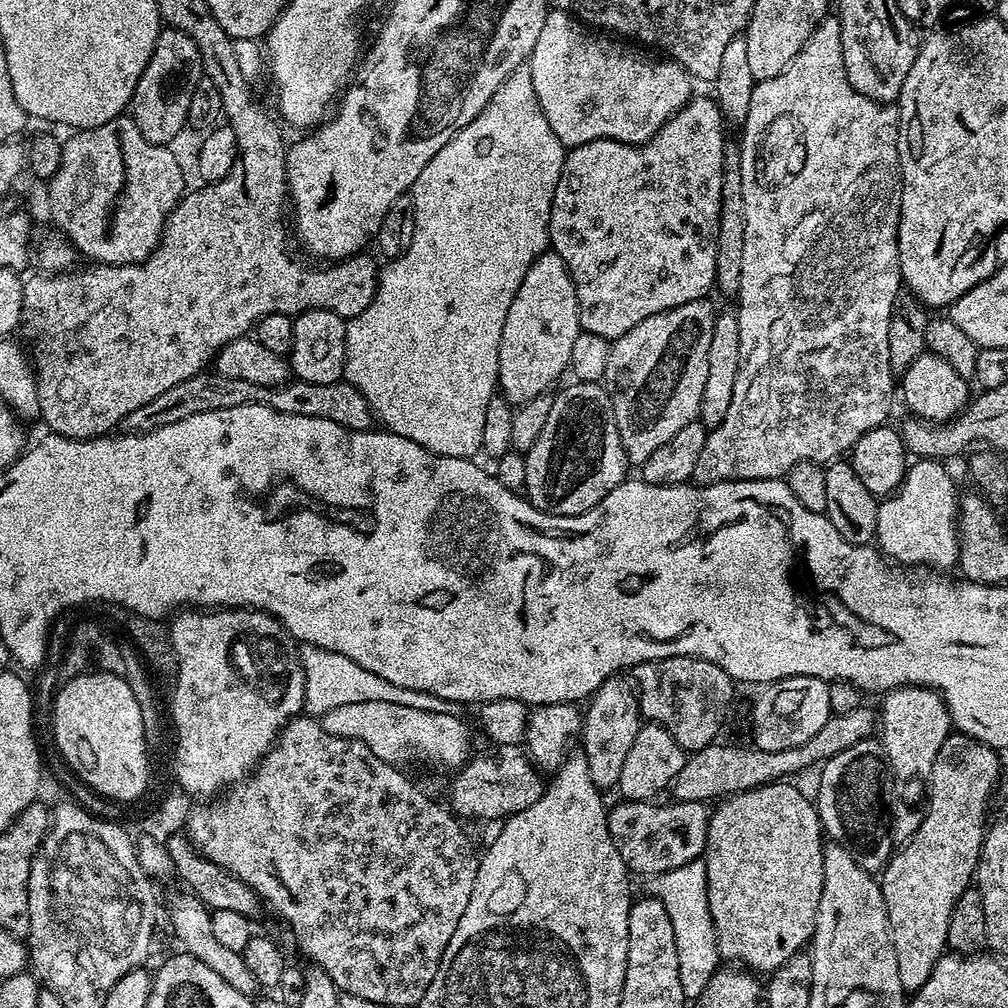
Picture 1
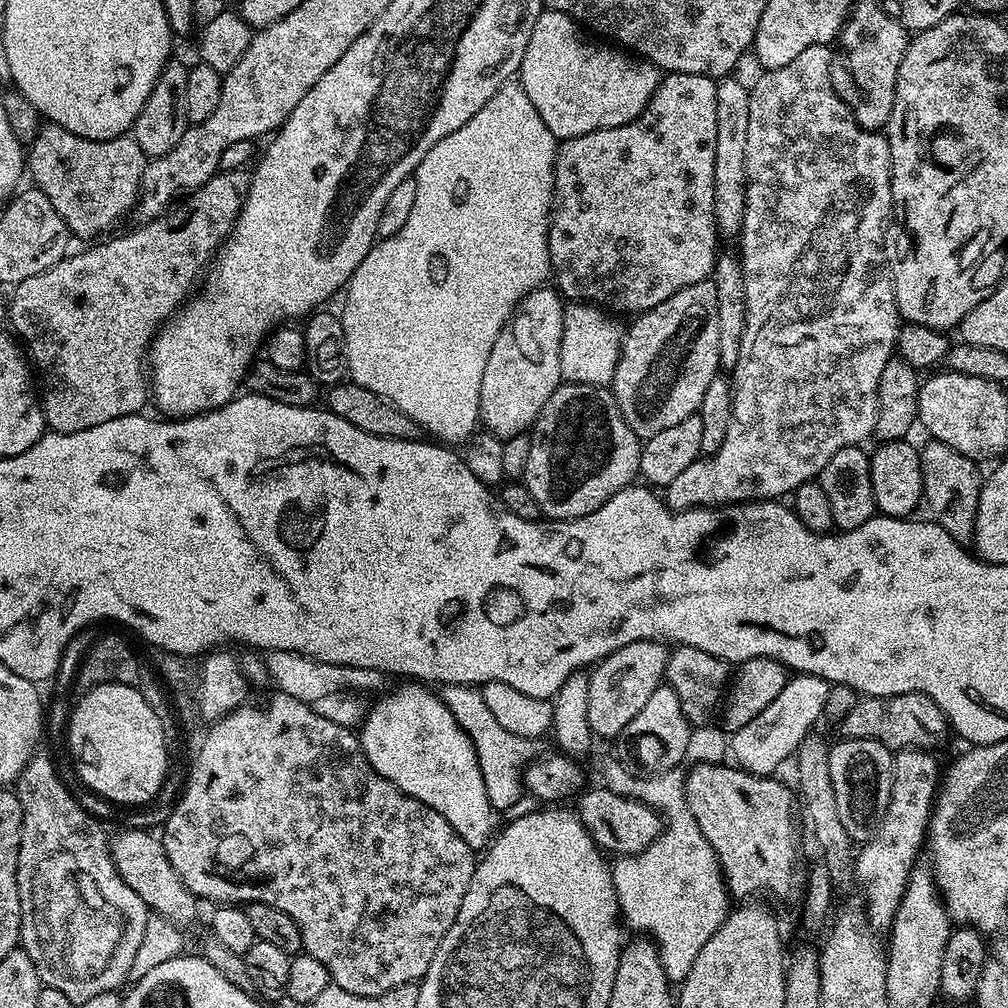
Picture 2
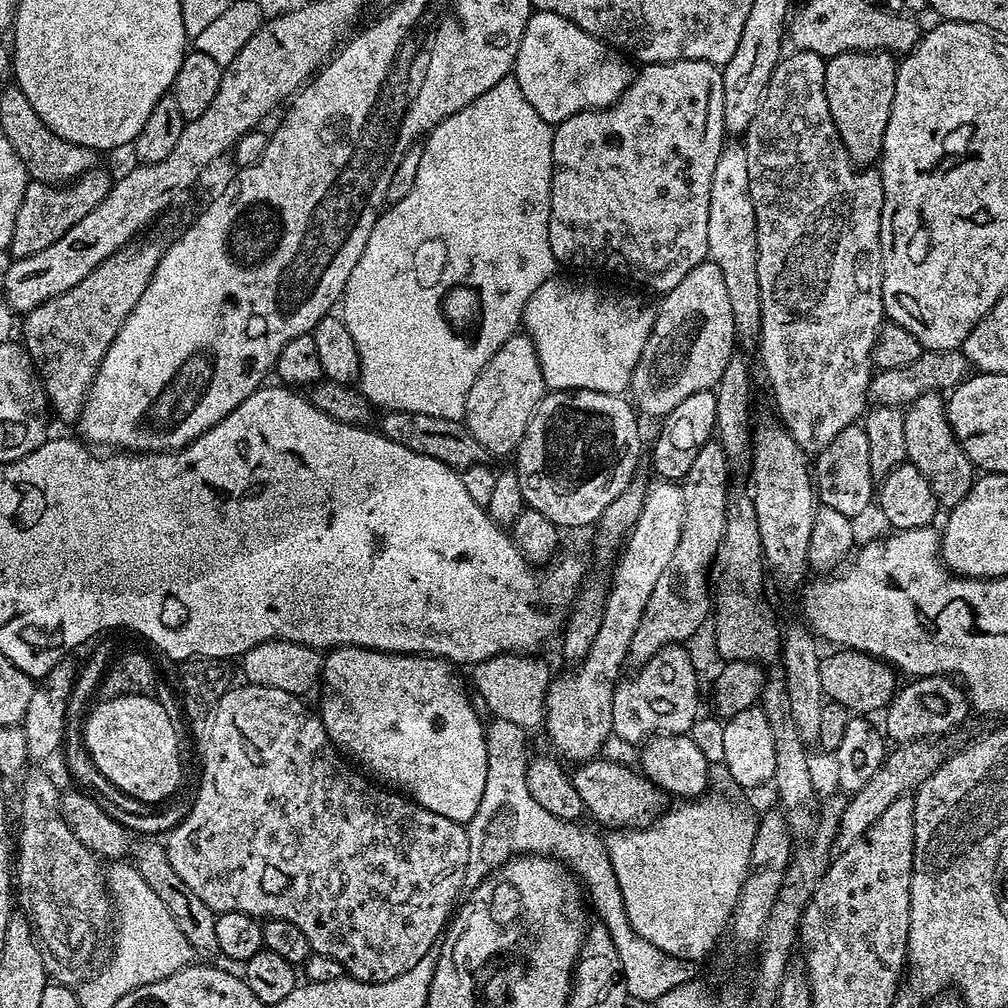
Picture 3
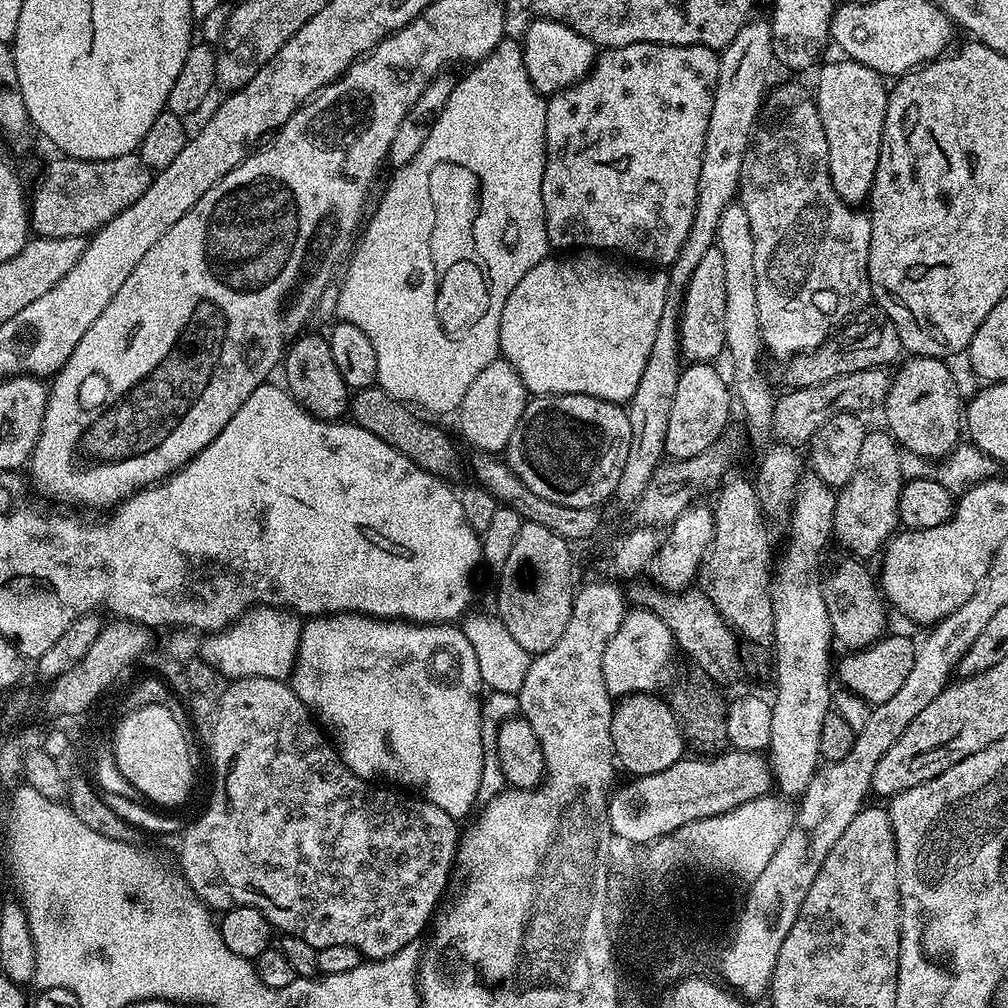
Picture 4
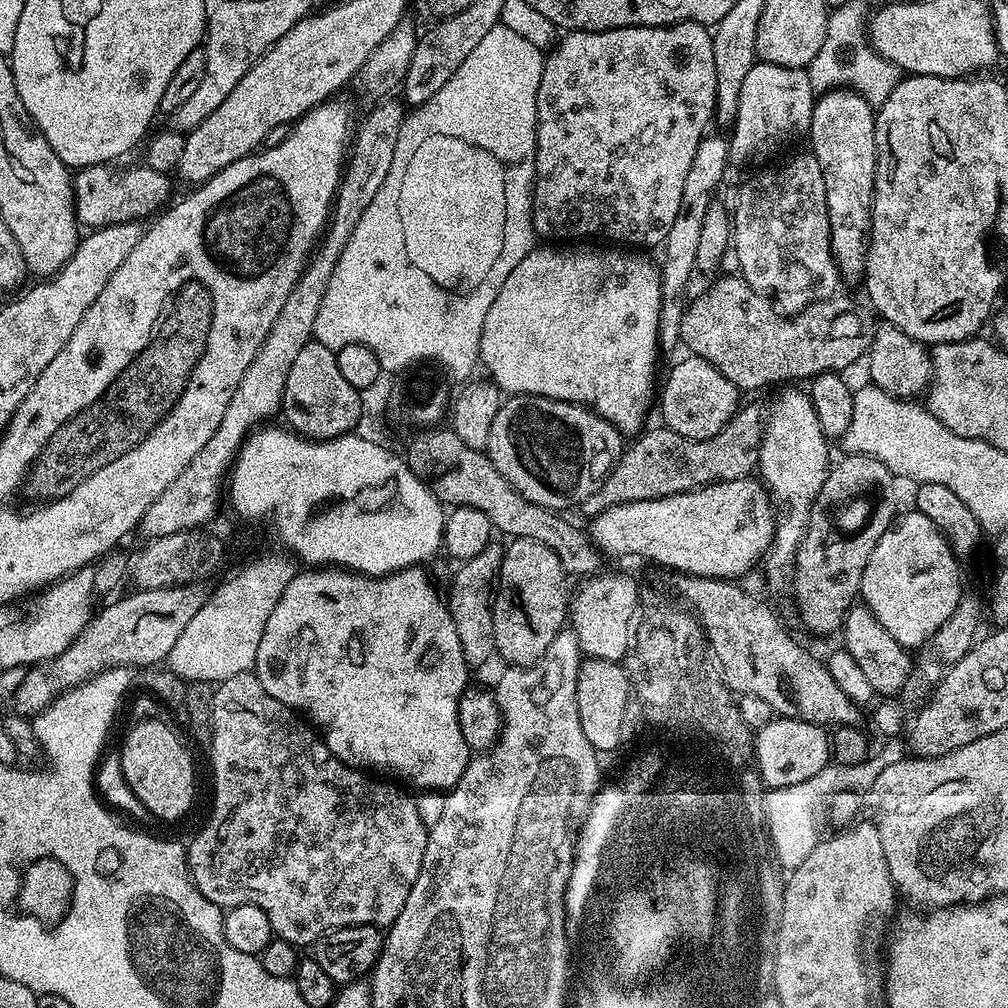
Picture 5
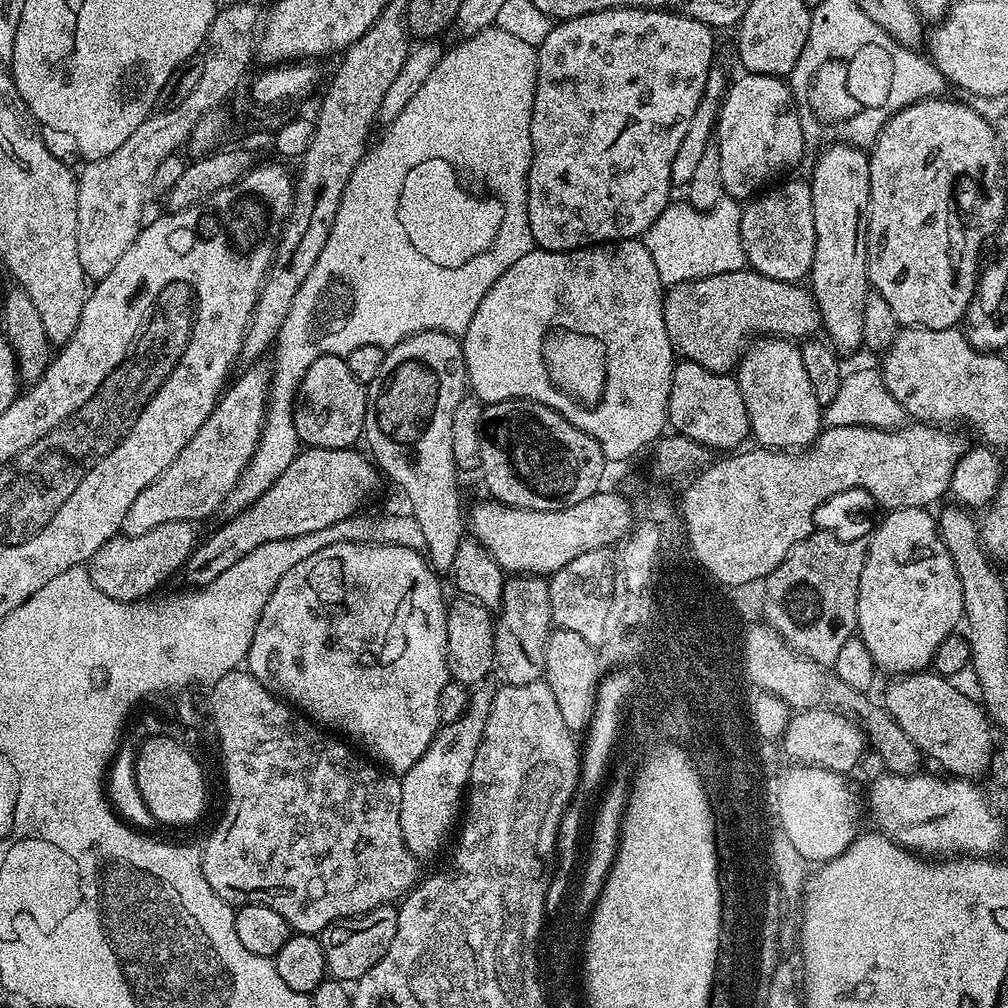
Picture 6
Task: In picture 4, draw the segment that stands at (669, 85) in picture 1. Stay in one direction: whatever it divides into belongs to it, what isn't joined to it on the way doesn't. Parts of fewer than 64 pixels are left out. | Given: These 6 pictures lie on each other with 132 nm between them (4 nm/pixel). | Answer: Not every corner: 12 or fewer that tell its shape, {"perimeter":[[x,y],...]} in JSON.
{"perimeter":[[559,20],[524,32],[524,69],[537,92],[577,84],[597,45]]}

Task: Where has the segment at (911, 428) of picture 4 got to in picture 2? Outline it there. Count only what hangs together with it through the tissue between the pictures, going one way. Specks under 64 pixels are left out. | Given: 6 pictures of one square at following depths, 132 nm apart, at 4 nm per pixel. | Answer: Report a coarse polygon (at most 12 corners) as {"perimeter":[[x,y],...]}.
{"perimeter":[[934,439],[920,448],[923,503],[956,540],[976,528],[977,461]]}

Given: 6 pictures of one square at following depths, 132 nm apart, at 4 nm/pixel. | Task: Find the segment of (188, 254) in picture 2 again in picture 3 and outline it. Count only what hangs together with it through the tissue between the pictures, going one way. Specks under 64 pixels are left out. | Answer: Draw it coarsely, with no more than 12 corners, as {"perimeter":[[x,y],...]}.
{"perimeter":[[161,245],[115,252],[23,317],[47,407],[75,421]]}

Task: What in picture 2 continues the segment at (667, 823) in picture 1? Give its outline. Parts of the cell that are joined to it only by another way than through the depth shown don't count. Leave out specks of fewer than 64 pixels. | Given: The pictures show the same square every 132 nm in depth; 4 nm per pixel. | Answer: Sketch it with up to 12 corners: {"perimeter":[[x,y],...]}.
{"perimeter":[[598,786],[578,815],[605,853],[636,856],[660,837],[650,805]]}

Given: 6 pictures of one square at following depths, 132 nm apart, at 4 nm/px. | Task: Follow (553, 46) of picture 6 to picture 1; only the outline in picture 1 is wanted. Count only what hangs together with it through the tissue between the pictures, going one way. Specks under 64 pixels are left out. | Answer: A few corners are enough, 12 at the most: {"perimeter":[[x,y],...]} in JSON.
{"perimeter":[[726,121],[567,149],[548,243],[609,342],[716,283]]}

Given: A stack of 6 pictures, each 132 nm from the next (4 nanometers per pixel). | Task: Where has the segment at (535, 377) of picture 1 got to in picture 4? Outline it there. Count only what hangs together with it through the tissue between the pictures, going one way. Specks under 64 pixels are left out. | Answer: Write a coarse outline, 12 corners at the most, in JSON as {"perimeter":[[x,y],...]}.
{"perimeter":[[494,359],[466,390],[460,432],[503,453],[530,393]]}

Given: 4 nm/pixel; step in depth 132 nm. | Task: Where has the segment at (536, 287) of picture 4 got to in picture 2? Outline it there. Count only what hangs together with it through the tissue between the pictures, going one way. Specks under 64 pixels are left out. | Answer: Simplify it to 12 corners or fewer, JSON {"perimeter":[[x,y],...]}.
{"perimeter":[[565,307],[560,374],[611,385],[625,334],[605,309]]}

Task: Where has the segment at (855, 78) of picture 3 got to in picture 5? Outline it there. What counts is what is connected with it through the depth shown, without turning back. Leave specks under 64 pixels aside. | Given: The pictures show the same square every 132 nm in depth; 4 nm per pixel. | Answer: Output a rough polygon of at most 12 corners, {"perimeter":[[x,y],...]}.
{"perimeter":[[817,99],[806,133],[826,182],[836,267],[864,275],[876,177],[874,105]]}

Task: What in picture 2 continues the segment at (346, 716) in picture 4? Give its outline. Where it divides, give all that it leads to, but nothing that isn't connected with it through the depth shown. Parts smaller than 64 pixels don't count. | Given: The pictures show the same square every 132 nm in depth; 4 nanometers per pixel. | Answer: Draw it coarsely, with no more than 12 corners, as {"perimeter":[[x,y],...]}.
{"perimeter":[[431,687],[367,709],[370,766],[473,850],[494,811],[470,738]]}

